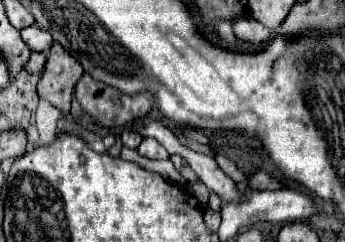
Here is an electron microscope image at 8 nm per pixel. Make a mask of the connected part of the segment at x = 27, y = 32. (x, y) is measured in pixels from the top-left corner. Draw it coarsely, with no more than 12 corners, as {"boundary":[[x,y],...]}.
{"boundary":[[29,26],[21,30],[33,52],[47,52],[53,44],[49,32]]}

